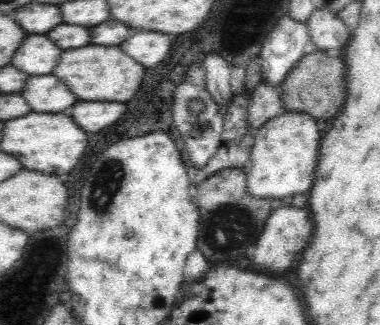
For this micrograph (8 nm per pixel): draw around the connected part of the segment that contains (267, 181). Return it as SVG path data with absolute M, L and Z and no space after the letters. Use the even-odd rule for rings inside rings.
M283 110L279 115L265 120L254 134L254 145L247 166L247 188L249 188L249 192L255 196L269 198L283 198L298 191L305 193L311 187L311 181L313 181L319 146L324 134L323 131L319 130L315 116L305 111Z

